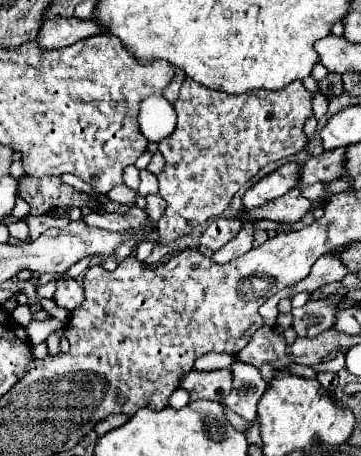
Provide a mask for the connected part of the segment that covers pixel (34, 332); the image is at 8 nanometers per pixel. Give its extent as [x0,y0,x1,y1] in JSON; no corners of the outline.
[26,318,64,344]

